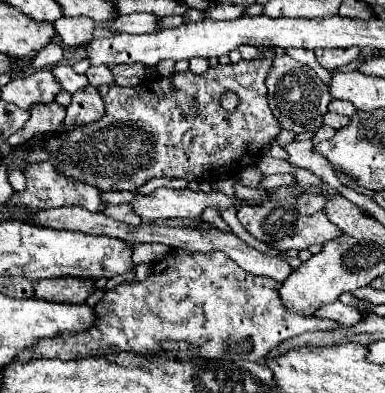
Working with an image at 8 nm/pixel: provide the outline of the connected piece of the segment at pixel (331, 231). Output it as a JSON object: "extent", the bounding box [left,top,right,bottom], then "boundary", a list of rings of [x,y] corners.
{"extent":[274,212,342,252],"boundary":[[[318,212],[308,218],[300,216],[294,232],[282,238],[280,242],[276,242],[274,248],[278,248],[280,252],[286,252],[290,248],[304,250],[312,244],[326,244],[328,240],[338,238],[338,236],[342,236],[342,230],[336,224],[332,224],[324,212]]]}

